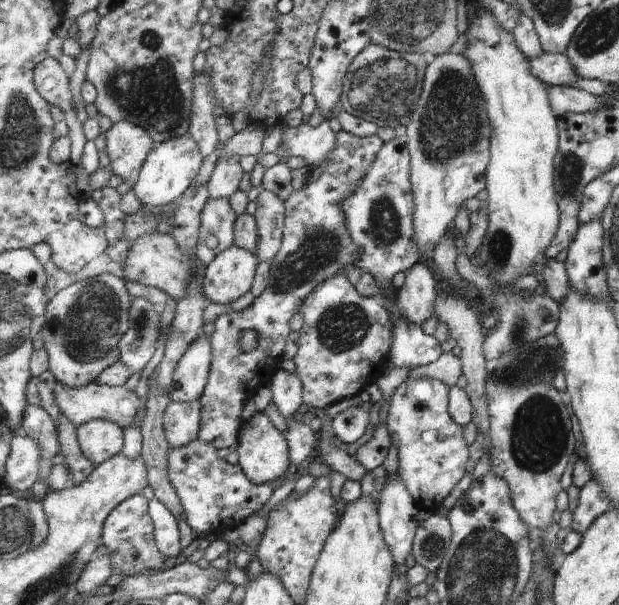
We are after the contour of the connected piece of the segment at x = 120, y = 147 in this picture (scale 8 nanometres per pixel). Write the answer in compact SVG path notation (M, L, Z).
M120 122L107 133L106 150L113 172L131 186L139 182L146 160L157 146L153 135L135 123Z

